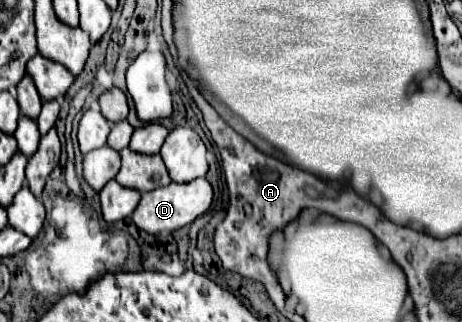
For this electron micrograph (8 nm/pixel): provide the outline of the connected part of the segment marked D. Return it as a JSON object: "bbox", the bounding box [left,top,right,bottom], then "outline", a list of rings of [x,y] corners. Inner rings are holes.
{"bbox":[132,177,212,235],"outline":[[[204,177],[194,179],[188,185],[170,183],[168,187],[160,187],[150,193],[142,193],[138,207],[132,213],[132,221],[136,223],[138,229],[142,229],[150,235],[156,235],[160,231],[176,231],[184,225],[190,225],[196,217],[206,213],[210,205],[212,205],[212,187]]]}

